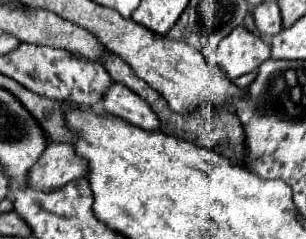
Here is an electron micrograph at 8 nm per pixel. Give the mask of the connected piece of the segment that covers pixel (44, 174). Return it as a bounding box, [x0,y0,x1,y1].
[30,144,88,190]

